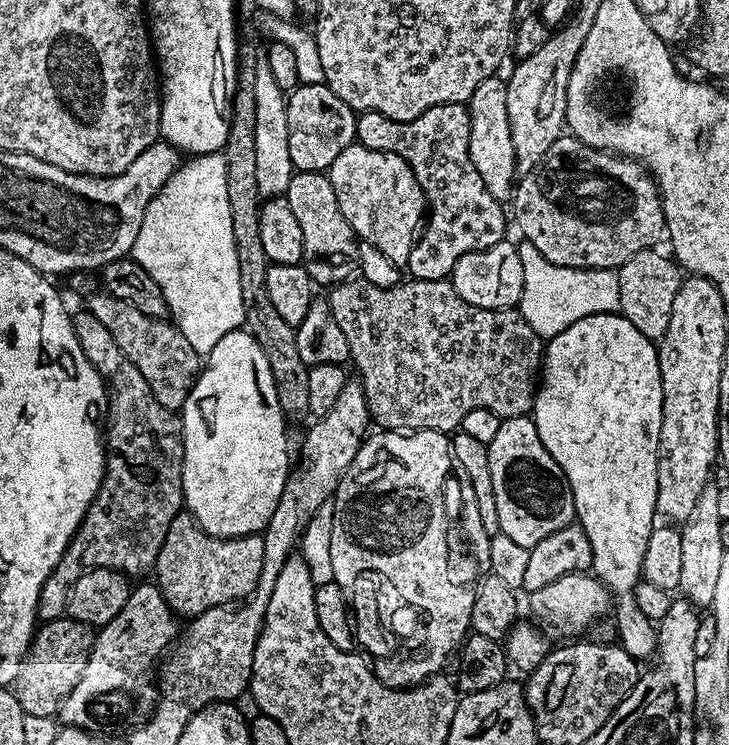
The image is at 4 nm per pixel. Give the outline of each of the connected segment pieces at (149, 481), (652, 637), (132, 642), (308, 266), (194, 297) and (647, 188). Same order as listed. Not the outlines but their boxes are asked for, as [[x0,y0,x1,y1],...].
[[36,310,184,621],[530,312,662,657],[58,583,178,729],[286,171,361,286],[130,151,244,354],[514,134,665,270]]

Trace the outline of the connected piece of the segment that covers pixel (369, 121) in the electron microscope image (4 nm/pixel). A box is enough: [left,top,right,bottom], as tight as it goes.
[355,103,504,280]

